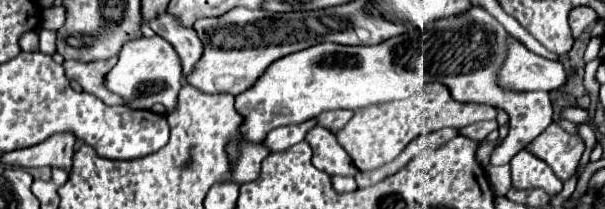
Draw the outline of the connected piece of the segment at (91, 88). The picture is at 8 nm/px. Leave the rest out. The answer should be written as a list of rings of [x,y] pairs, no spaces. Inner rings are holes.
[[[111,57],[107,61],[91,61],[91,63],[81,63],[81,61],[63,61],[65,75],[67,79],[77,81],[87,93],[97,95],[101,101],[107,105],[121,105],[123,99],[119,99],[115,93],[107,91],[103,85],[105,73],[117,63],[117,57]]]

